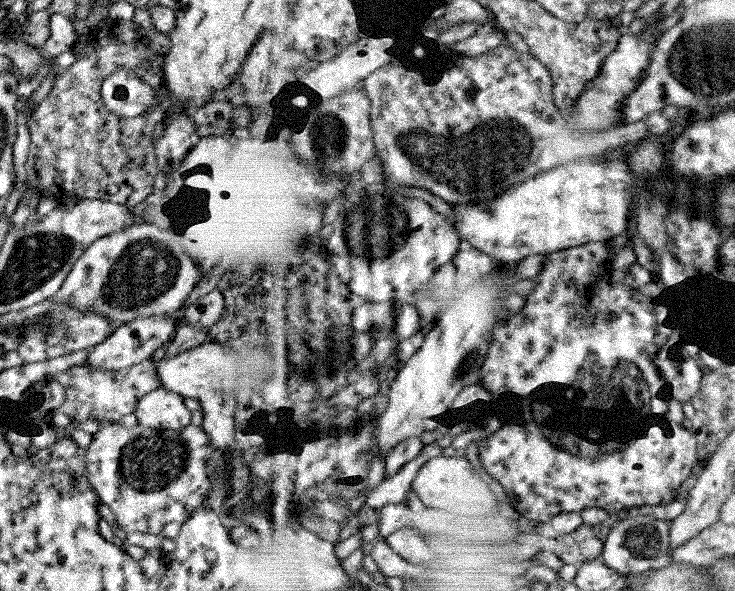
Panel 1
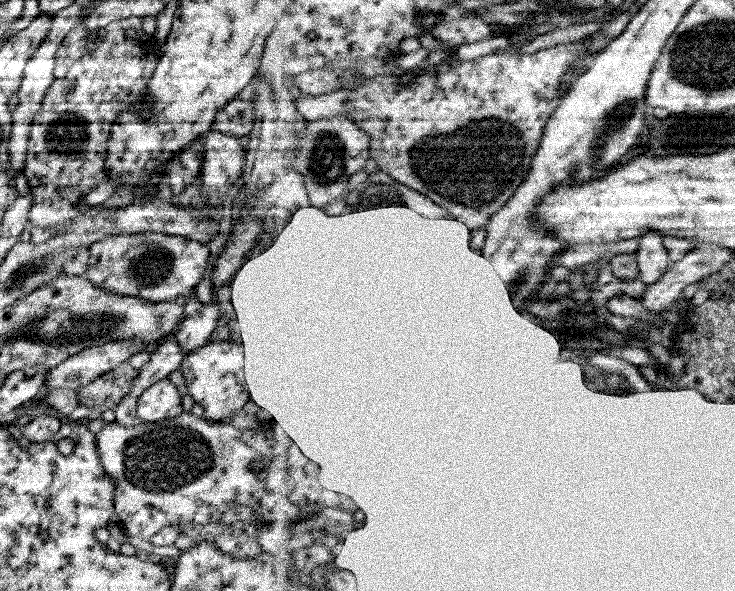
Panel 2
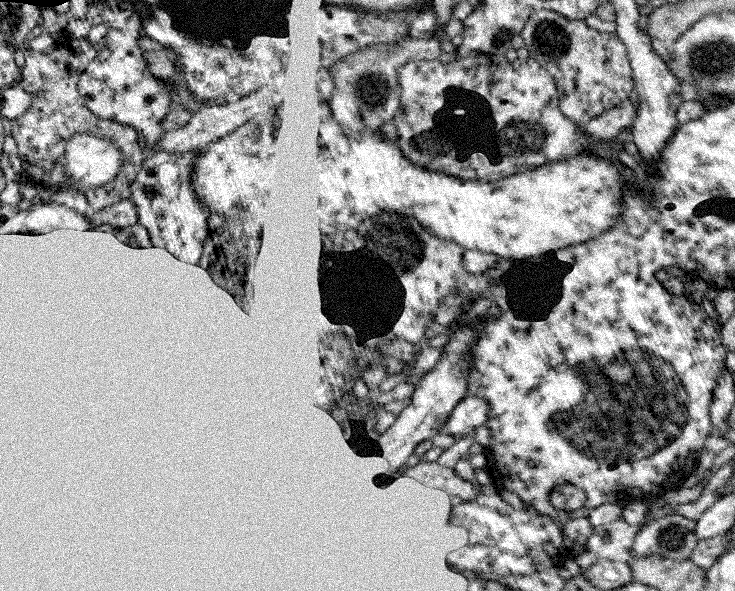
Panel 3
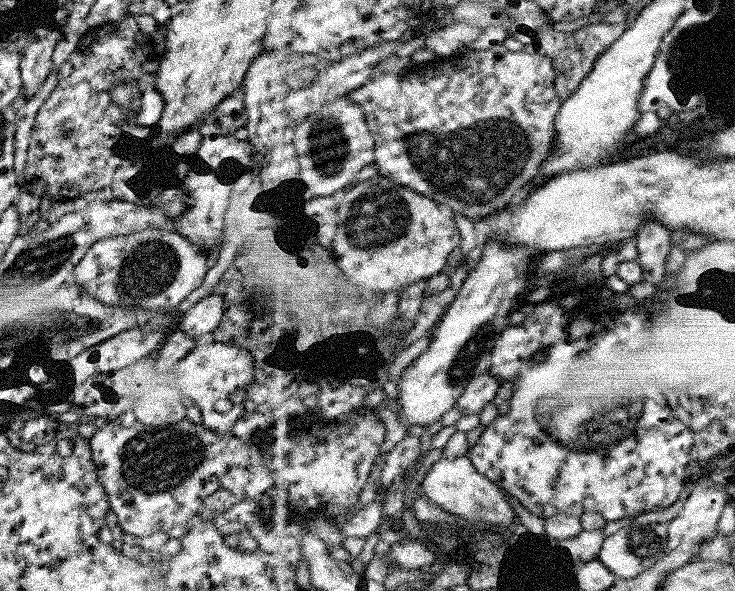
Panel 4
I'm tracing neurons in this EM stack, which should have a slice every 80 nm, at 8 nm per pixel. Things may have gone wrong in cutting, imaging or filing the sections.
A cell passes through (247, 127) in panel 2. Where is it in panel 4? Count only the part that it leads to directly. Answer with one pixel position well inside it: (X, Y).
(227, 117)

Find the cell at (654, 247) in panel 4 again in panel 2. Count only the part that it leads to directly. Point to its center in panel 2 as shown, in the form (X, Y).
(655, 261)

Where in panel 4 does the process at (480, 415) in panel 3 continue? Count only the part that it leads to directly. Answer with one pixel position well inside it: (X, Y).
(483, 390)

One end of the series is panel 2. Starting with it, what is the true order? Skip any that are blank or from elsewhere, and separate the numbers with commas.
2, 4, 1, 3

